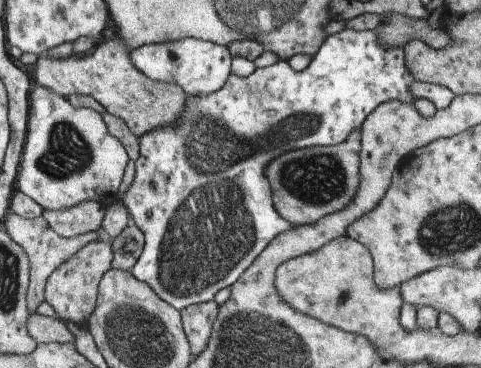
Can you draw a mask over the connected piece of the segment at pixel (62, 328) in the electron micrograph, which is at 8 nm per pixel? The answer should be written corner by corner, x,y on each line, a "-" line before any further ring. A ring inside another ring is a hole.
32,313
26,321
26,330
37,344
74,343
74,337
62,320
53,317

